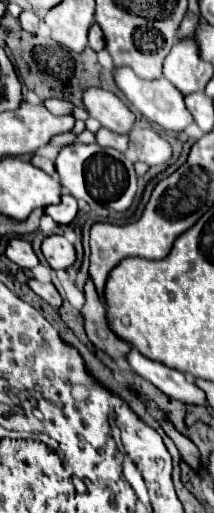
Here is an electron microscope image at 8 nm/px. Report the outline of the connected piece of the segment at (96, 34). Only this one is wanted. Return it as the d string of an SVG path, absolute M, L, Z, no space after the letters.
M96 23L90 27L88 37L90 37L90 47L92 47L96 53L102 51L102 49L106 47L106 43L104 43L104 35L102 35L102 29L100 29Z

